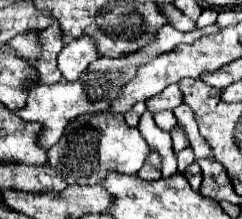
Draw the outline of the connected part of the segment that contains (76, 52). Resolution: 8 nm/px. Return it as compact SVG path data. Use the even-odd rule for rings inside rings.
M81 36L77 40L71 40L69 44L65 44L65 48L61 50L57 58L63 80L75 82L89 68L89 64L97 58L101 58L101 54L91 36Z

